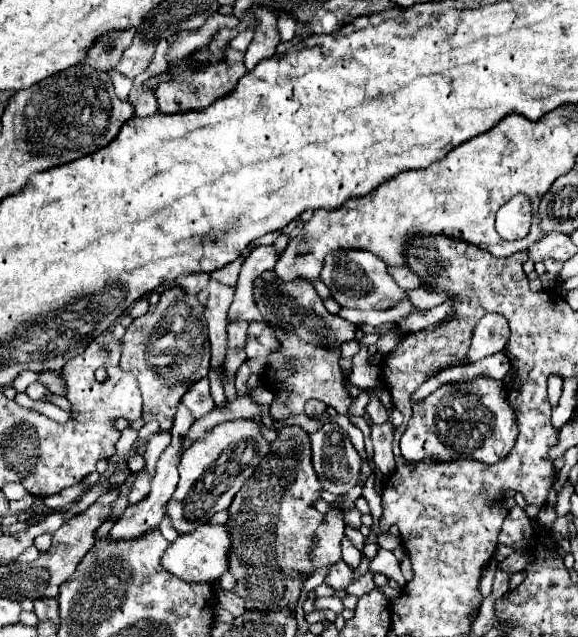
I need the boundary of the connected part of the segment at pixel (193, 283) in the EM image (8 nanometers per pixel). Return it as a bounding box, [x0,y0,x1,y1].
[177,275,209,295]

